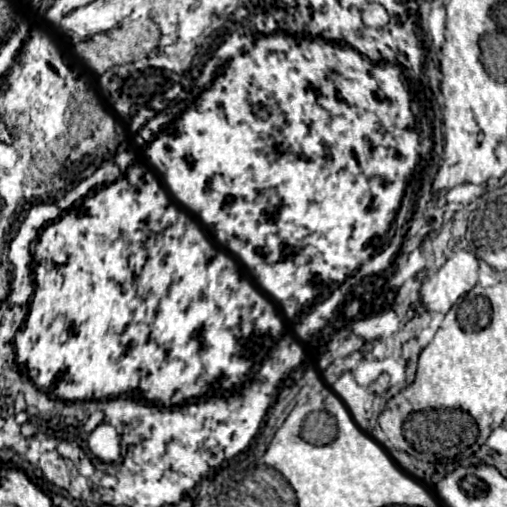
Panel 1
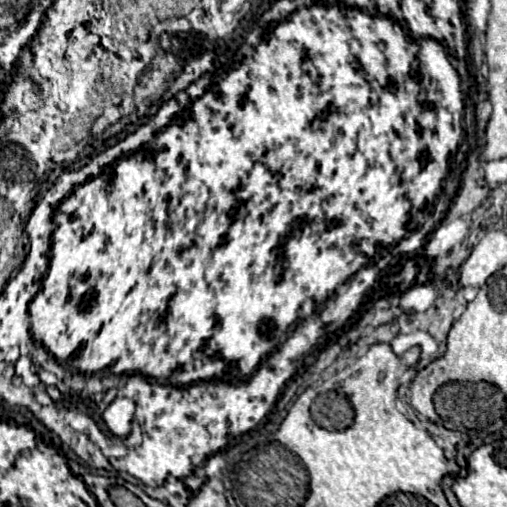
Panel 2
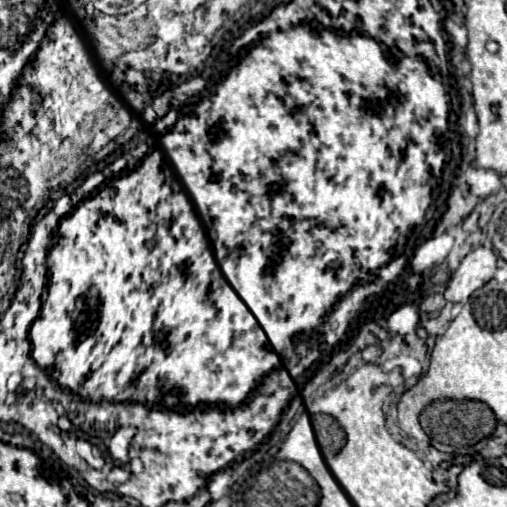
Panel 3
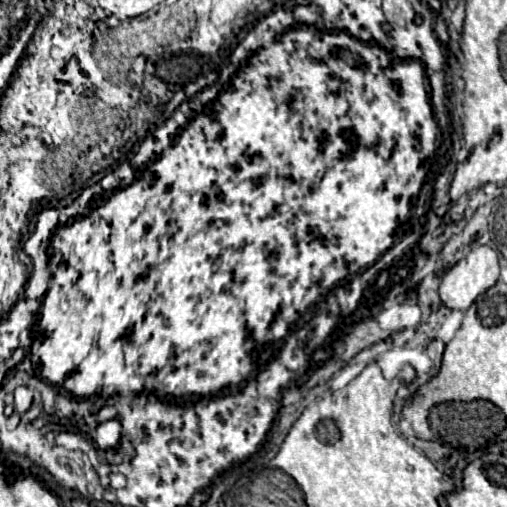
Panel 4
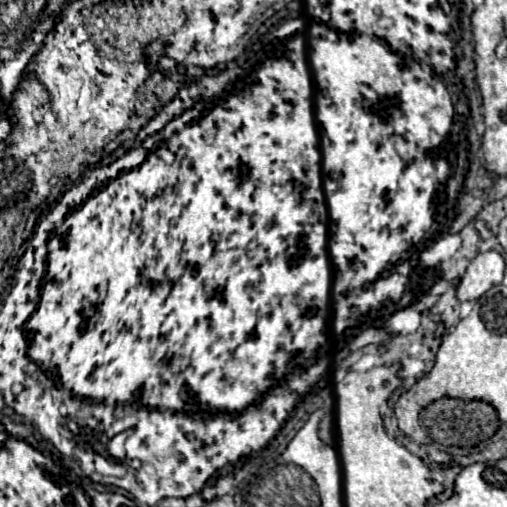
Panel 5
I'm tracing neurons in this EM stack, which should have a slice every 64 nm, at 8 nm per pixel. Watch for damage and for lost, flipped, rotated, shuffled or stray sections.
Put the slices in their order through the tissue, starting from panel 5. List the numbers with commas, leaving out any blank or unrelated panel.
5, 3, 2, 1, 4

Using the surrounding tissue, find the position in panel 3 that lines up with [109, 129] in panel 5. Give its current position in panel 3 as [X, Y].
[107, 127]

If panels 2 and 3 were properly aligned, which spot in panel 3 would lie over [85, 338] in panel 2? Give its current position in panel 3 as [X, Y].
[89, 361]

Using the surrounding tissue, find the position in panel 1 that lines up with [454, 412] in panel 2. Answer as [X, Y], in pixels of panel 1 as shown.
[424, 438]

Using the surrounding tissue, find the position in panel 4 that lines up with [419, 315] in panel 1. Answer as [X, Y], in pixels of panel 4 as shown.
[443, 307]

